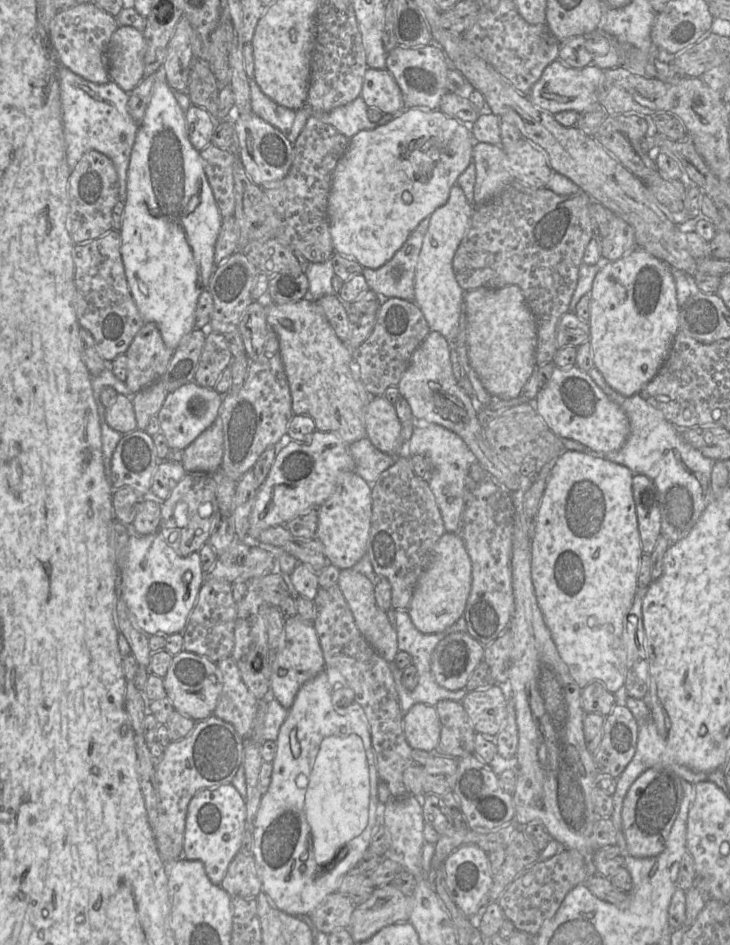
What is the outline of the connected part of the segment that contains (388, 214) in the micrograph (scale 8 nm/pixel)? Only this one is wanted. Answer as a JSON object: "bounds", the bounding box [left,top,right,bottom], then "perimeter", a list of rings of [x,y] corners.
{"bounds":[328,109,472,269],"perimeter":[[[403,109],[394,114],[395,117],[385,125],[378,126],[372,130],[363,130],[349,139],[348,147],[337,163],[334,170],[330,194],[328,198],[328,218],[330,235],[334,248],[334,253],[346,256],[357,261],[363,268],[378,269],[386,264],[393,255],[402,247],[404,242],[418,224],[439,207],[445,204],[448,199],[450,189],[456,184],[459,175],[468,167],[472,161],[472,142],[469,127],[472,123],[465,123],[460,119],[453,119],[442,113],[439,109],[428,112],[418,109]]]}

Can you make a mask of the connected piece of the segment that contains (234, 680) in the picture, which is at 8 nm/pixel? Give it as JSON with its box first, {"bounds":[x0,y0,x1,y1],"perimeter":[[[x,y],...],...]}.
{"bounds":[213,657,259,738],"perimeter":[[[232,657],[216,664],[222,674],[222,689],[213,715],[231,723],[243,738],[250,737],[258,713],[259,700],[242,681]]]}

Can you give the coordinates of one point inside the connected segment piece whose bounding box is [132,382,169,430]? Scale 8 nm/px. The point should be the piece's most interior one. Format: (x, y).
(147, 402)

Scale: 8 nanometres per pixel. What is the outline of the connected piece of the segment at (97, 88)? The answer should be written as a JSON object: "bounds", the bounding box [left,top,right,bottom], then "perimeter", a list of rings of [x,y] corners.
{"bounds":[57,65,139,200],"perimeter":[[[63,65],[57,68],[60,89],[61,122],[66,159],[72,170],[88,151],[106,155],[114,164],[119,177],[119,200],[126,200],[128,167],[131,151],[139,128],[128,110],[129,93],[115,82],[97,84],[73,73]]]}

